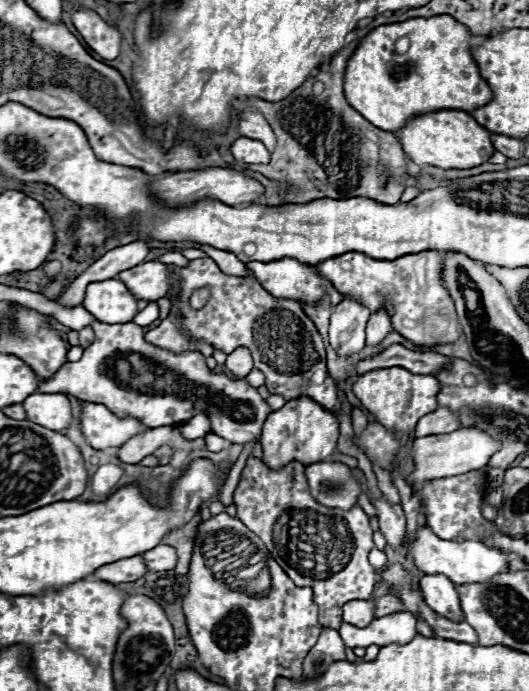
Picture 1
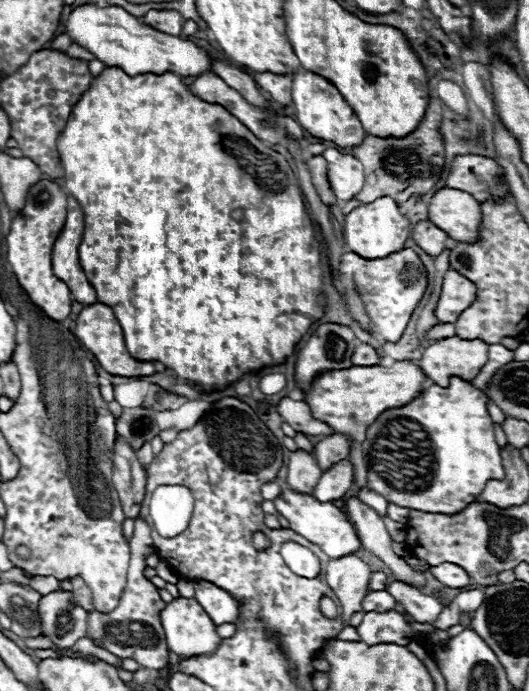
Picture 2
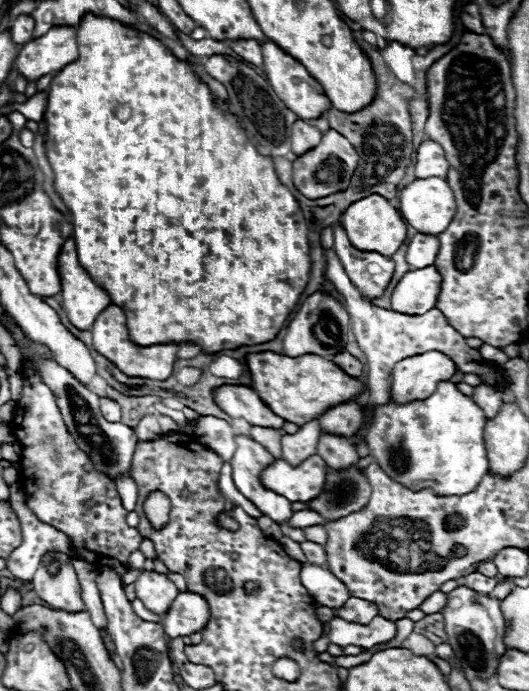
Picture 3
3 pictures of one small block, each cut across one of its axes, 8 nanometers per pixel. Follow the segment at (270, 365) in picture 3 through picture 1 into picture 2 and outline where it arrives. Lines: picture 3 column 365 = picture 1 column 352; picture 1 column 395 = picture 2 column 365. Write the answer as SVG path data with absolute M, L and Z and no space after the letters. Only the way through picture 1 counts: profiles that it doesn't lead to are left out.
M410 360L396 362L390 368L384 366L352 366L342 370L328 370L318 374L310 388L304 390L304 402L308 404L312 418L326 422L340 434L350 438L350 462L356 468L356 484L366 486L366 464L360 444L366 438L368 426L388 408L400 408L408 404L424 388L426 376Z

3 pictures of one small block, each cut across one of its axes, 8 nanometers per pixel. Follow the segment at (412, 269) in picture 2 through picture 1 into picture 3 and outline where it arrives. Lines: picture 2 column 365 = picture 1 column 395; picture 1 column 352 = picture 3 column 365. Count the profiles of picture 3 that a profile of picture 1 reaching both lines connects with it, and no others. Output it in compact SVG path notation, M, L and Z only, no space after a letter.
M342 226L334 228L334 252L362 296L380 298L384 294L394 274L394 262L390 258L380 256L378 252L356 250Z

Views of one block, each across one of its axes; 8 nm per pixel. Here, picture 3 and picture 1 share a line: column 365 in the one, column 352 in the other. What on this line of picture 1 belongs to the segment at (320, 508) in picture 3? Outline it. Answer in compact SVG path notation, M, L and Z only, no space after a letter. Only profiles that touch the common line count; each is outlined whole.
M342 462L310 464L306 466L306 478L312 498L326 508L350 510L362 492L350 468Z

